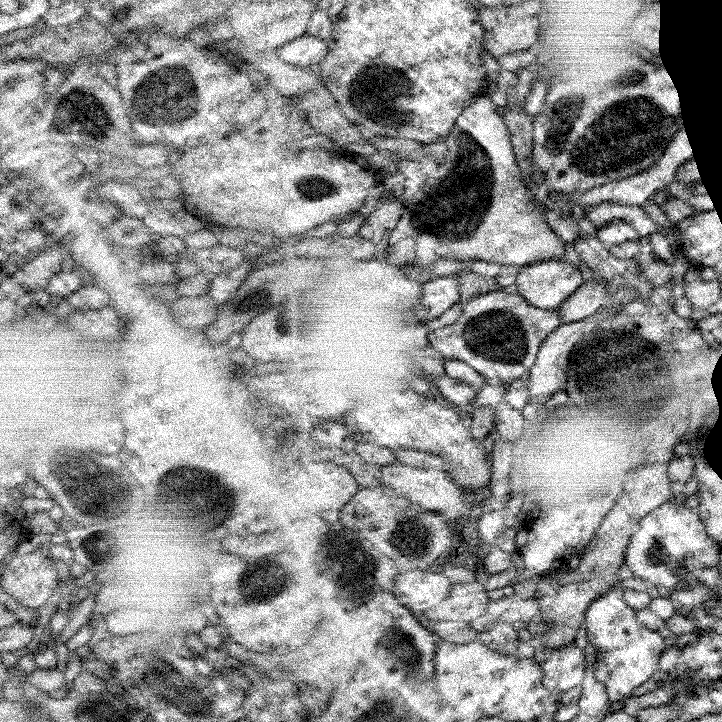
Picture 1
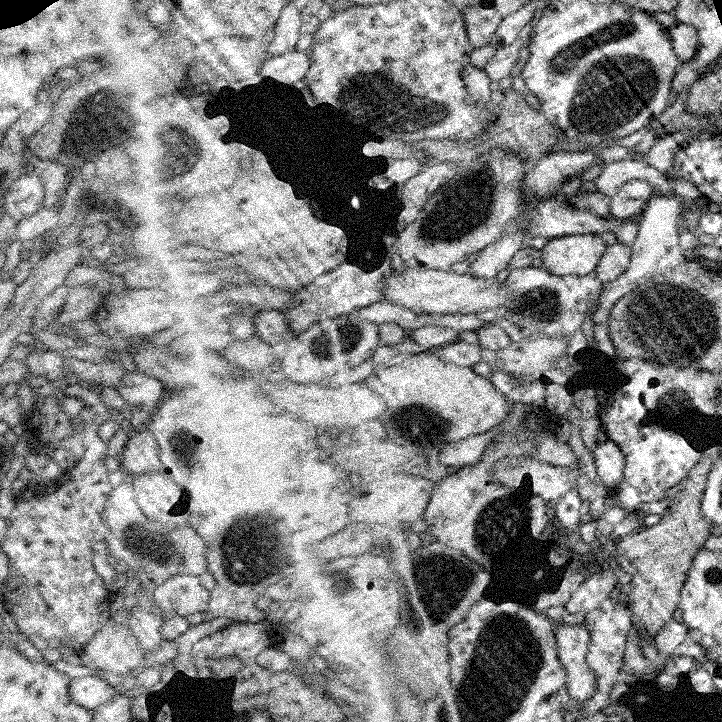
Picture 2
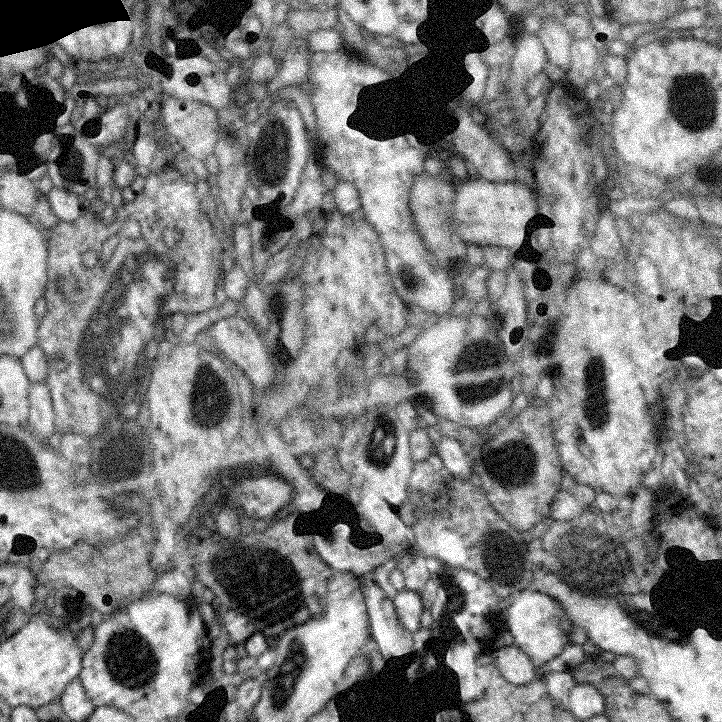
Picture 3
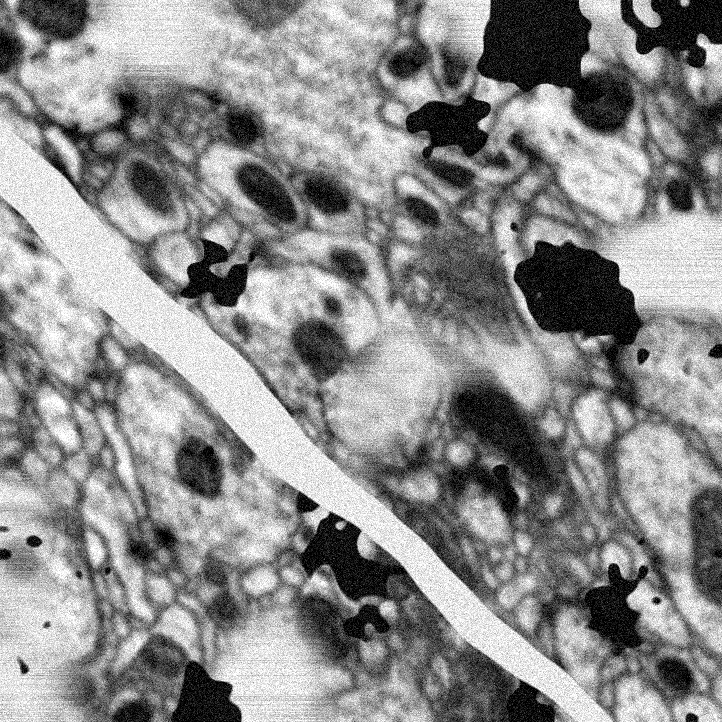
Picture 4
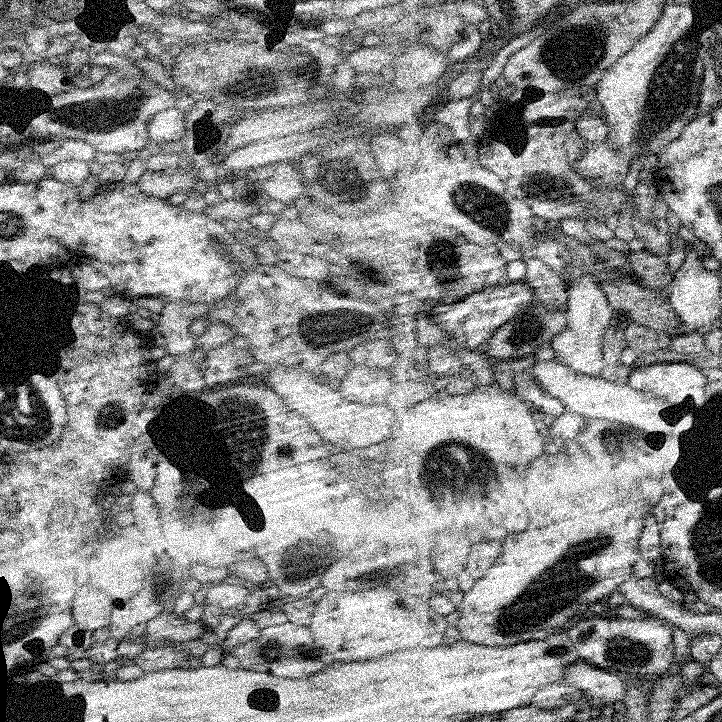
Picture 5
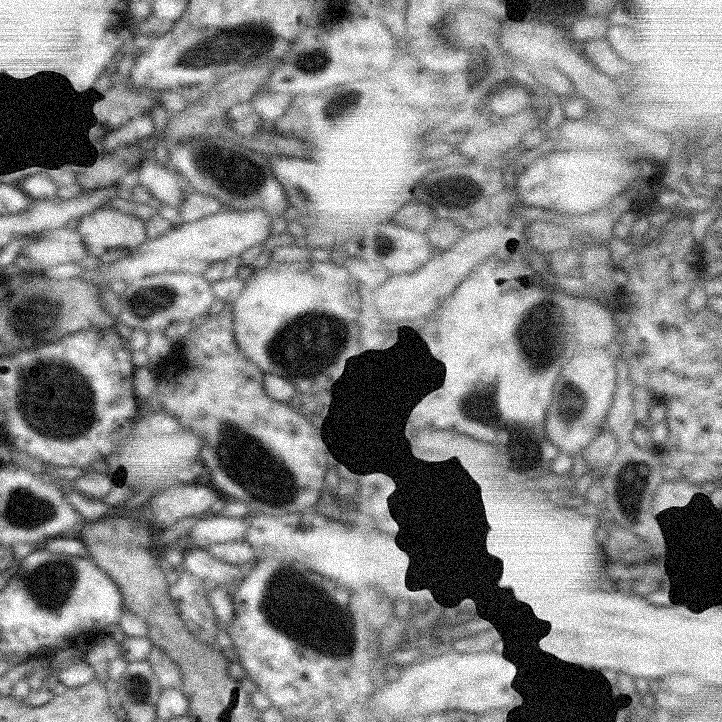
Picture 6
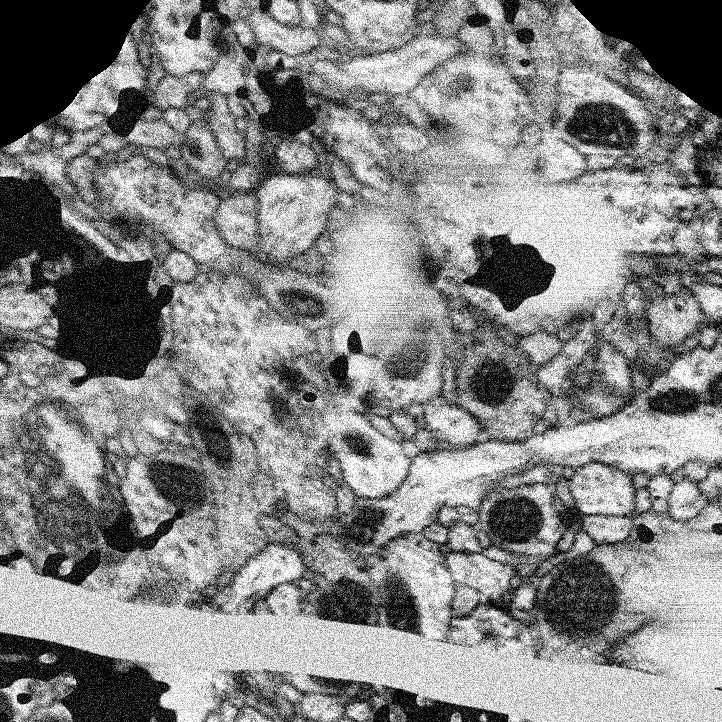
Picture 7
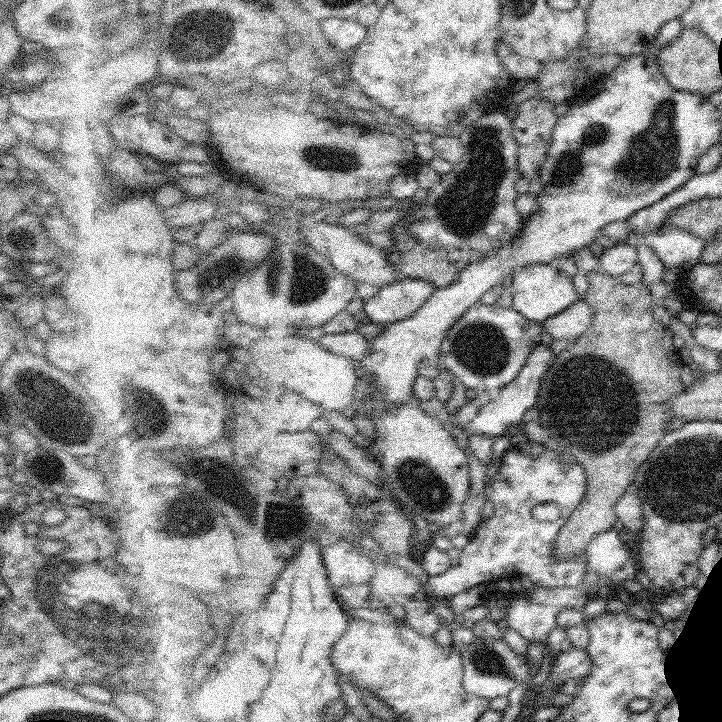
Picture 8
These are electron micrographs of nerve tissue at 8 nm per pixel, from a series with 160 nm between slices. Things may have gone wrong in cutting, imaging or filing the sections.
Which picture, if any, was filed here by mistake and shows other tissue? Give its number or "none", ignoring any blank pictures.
4

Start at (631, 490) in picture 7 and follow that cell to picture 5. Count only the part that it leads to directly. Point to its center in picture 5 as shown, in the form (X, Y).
(683, 385)

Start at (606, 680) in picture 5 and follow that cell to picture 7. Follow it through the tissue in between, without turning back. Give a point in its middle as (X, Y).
(284, 603)

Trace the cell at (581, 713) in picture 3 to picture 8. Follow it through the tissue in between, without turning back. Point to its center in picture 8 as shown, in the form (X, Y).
(619, 260)

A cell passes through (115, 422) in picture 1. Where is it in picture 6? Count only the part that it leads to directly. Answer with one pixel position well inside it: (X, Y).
(581, 400)

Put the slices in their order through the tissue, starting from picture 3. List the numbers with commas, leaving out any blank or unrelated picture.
3, 7, 8, 1, 2, 6, 5

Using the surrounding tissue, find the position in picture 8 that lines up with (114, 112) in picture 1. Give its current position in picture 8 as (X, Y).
(147, 47)

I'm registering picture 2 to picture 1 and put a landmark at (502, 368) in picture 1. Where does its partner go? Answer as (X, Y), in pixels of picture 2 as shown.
(547, 342)

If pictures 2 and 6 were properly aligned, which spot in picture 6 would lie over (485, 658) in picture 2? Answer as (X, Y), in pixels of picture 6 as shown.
(314, 590)

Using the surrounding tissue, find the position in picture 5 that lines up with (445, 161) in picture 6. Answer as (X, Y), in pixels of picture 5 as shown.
(333, 293)

